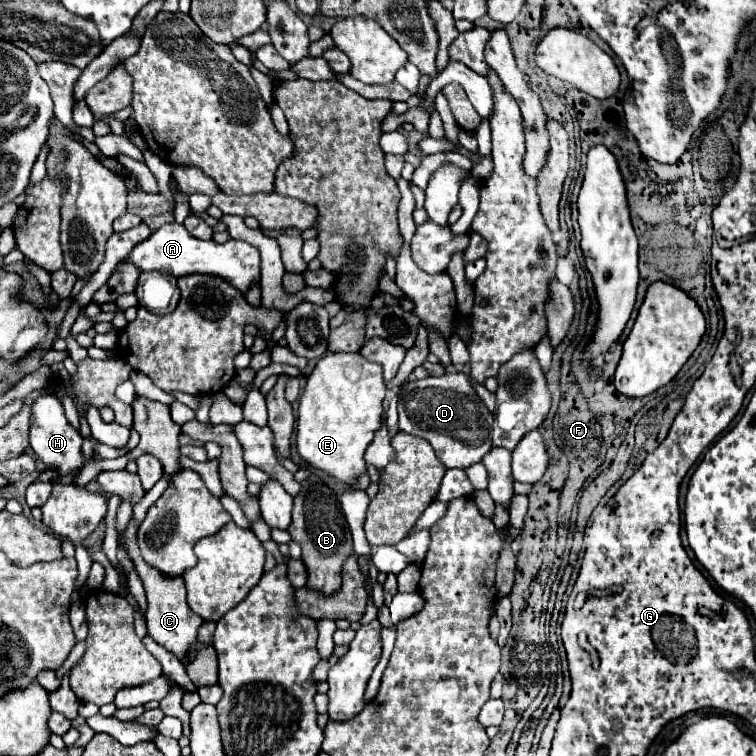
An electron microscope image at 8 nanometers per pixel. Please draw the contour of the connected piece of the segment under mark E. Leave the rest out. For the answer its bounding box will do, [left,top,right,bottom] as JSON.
[297,353,385,485]

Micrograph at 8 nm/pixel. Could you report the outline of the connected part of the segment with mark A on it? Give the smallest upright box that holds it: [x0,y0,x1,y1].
[125,223,261,295]

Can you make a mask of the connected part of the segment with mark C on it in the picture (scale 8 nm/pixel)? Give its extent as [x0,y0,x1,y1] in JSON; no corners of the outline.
[121,521,203,663]

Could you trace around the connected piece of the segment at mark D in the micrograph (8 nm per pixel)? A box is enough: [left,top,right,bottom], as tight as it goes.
[399,373,493,469]

